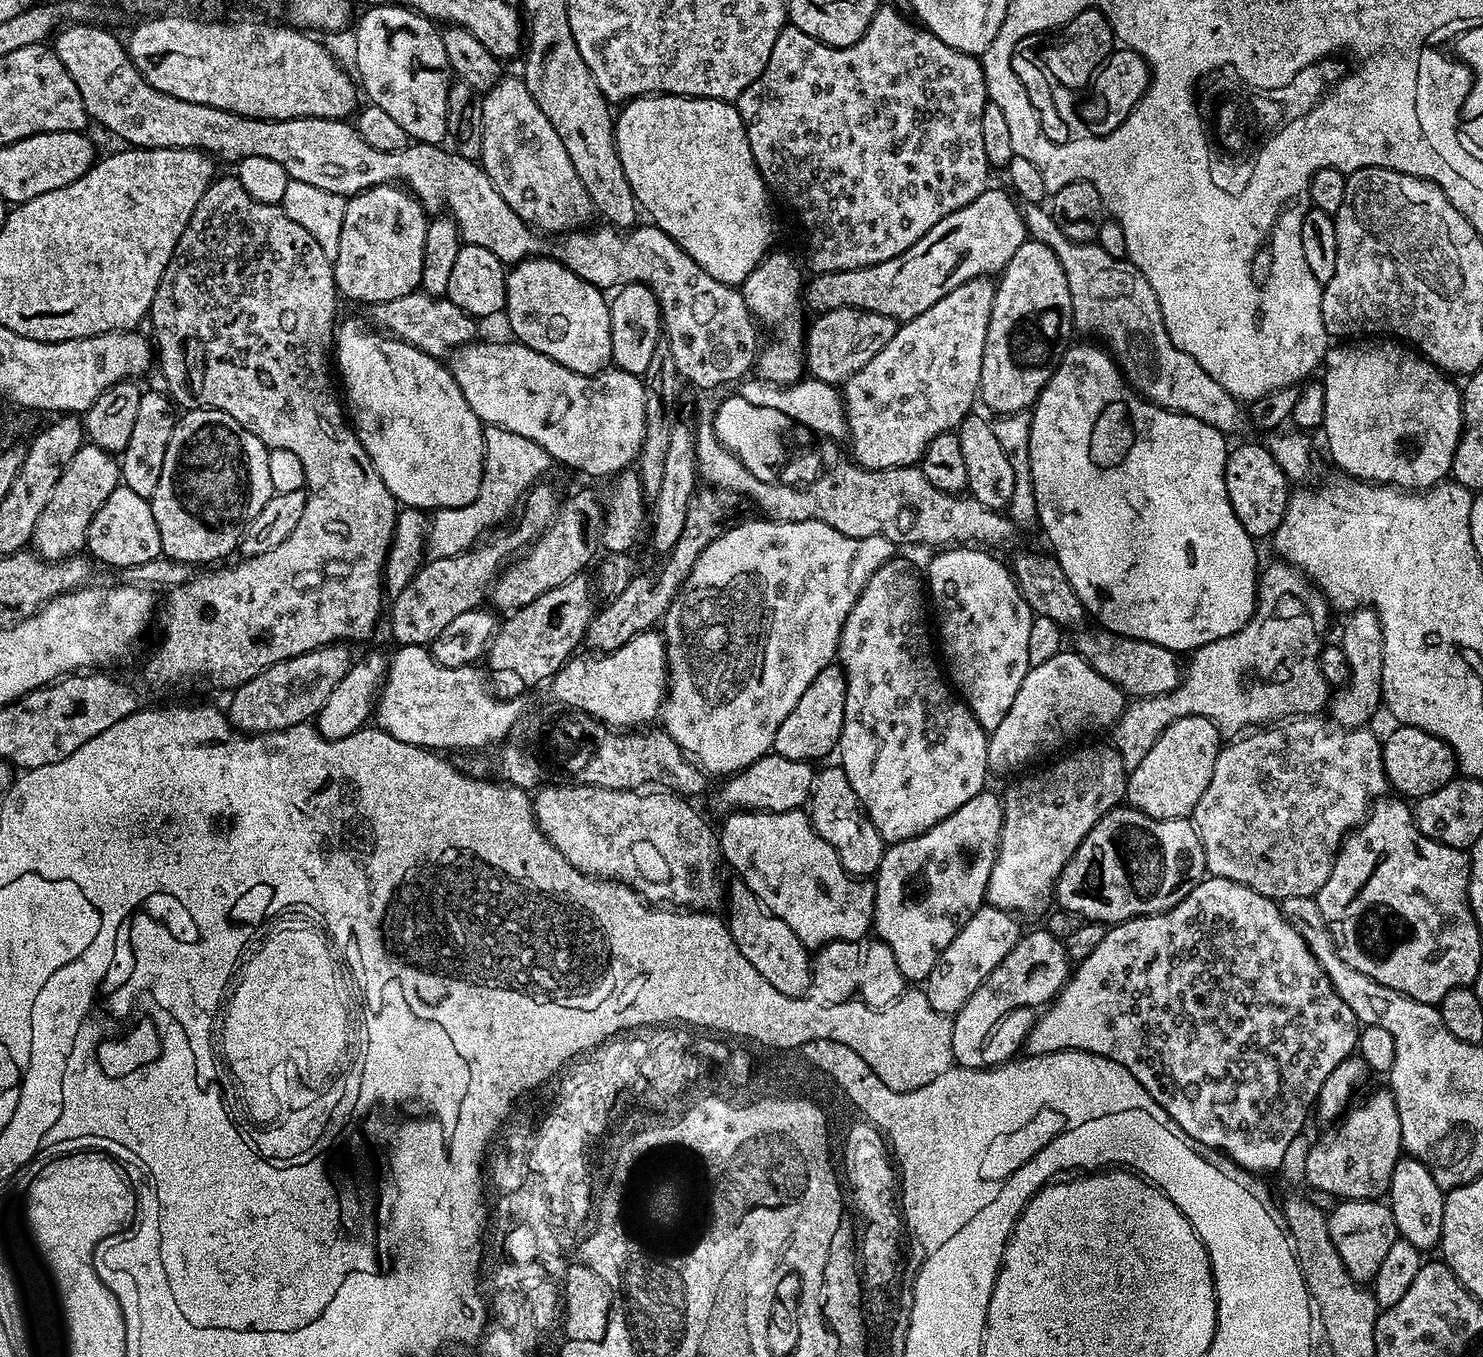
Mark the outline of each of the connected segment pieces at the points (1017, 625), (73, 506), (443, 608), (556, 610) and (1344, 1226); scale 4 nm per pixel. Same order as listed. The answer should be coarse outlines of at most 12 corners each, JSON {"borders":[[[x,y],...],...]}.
{"borders":[[[1009,565],[926,568],[959,695],[991,734],[1028,673],[1034,613]],[[85,442],[31,542],[41,560],[83,553],[121,484],[119,459]],[[544,483],[516,524],[421,564],[392,604],[397,645],[431,645],[481,607],[556,515]],[[579,574],[499,625],[486,661],[551,681],[594,615]],[[1342,1200],[1330,1242],[1357,1282],[1370,1282],[1398,1238],[1380,1200]]]}

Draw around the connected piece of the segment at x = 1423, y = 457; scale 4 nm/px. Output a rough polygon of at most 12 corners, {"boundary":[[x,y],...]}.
{"boundary":[[1392,338],[1329,347],[1322,433],[1341,473],[1451,473],[1455,379]]}

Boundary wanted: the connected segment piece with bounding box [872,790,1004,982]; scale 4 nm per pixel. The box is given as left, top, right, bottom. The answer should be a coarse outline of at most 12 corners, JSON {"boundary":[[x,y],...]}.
{"boundary":[[990,790],[880,860],[874,932],[923,982],[985,903]]}

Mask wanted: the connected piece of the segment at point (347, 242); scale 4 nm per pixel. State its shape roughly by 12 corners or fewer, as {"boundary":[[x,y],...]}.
{"boundary":[[404,186],[346,203],[337,293],[417,291],[429,219]]}

